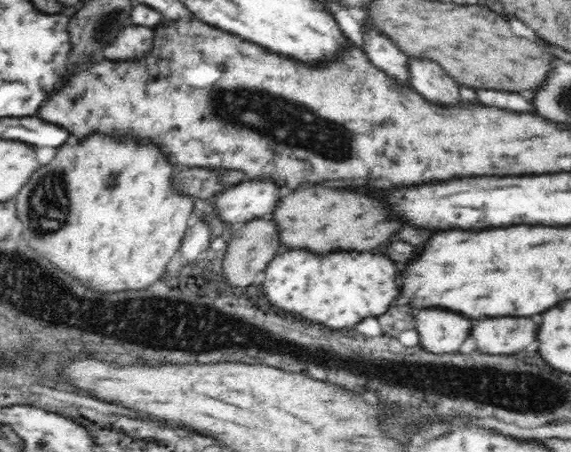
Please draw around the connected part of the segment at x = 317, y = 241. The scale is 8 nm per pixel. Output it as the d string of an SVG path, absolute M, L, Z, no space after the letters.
M311 186L293 192L279 200L273 220L279 230L279 240L291 250L309 250L315 254L337 250L369 250L391 242L393 232L403 228L373 196L347 192L339 188Z

